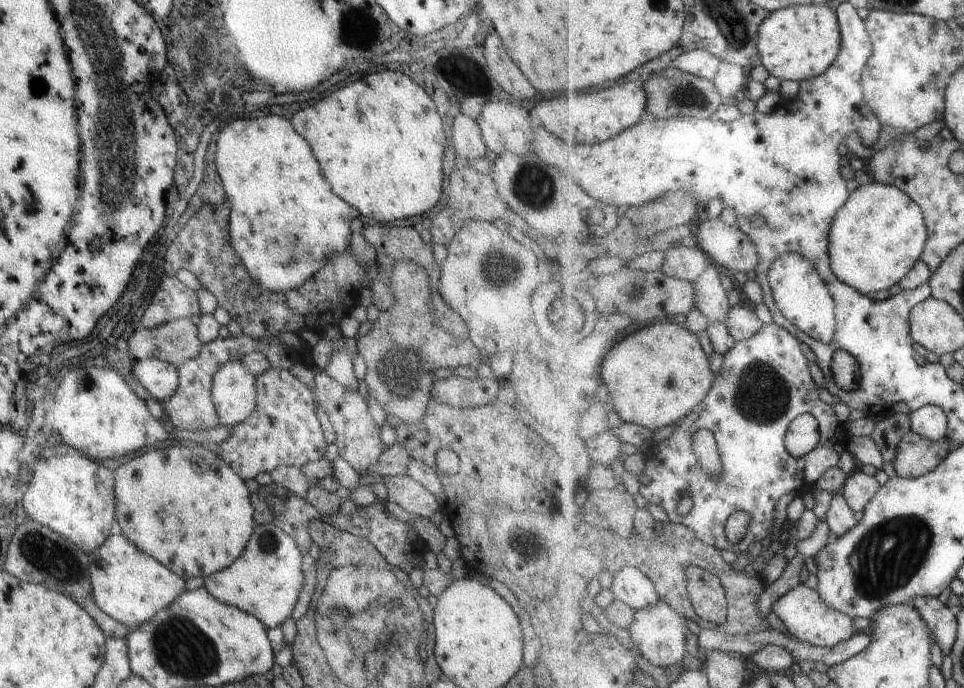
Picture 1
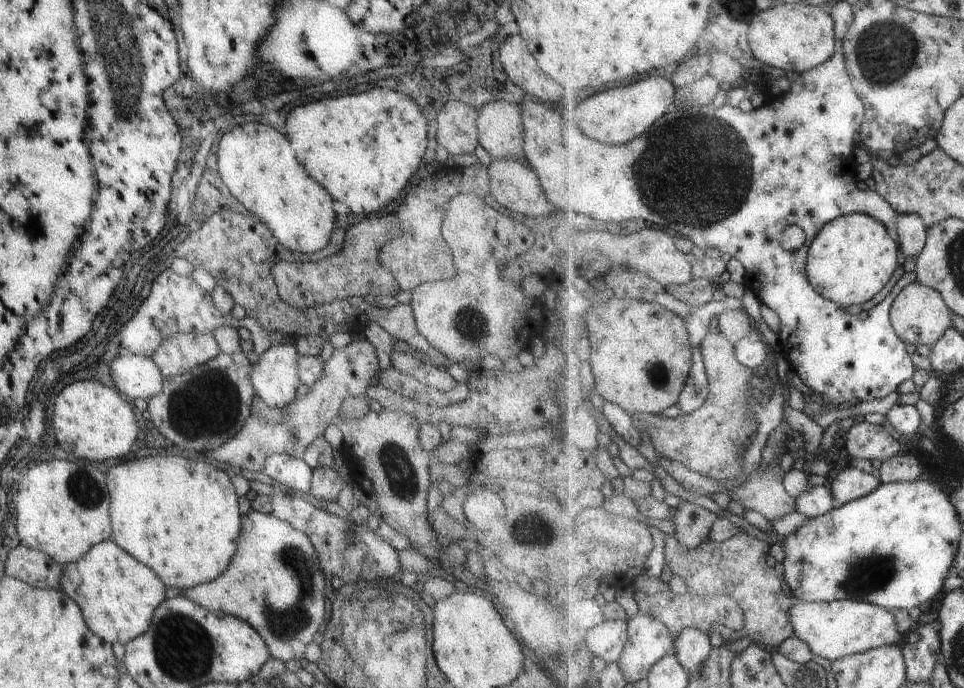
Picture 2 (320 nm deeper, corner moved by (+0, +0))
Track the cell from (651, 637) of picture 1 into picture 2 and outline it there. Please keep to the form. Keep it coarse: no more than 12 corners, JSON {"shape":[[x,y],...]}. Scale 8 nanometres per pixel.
{"shape":[[627,622],[586,625],[585,646],[617,663],[628,641]]}

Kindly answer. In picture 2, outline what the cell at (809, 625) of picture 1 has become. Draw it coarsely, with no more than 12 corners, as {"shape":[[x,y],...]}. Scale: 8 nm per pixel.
{"shape":[[799,601],[795,636],[830,661],[899,645],[892,609]]}

